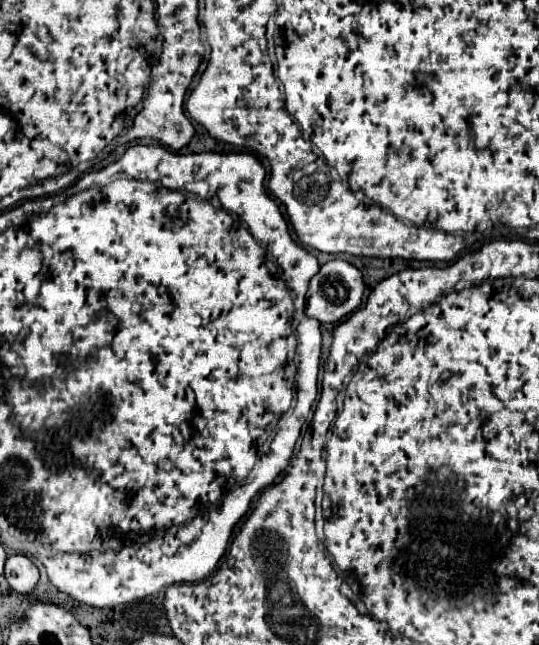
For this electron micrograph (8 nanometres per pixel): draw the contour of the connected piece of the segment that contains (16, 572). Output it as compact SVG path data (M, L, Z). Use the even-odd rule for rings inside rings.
M12 554L4 566L4 578L16 592L28 594L38 582L38 568L24 554Z

